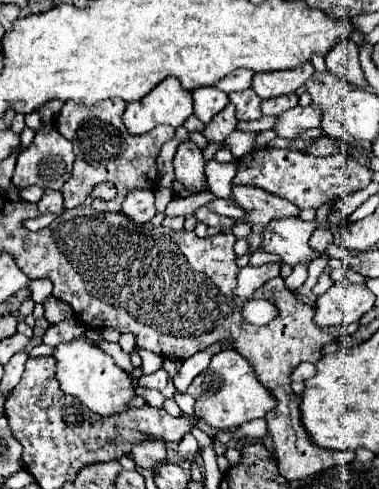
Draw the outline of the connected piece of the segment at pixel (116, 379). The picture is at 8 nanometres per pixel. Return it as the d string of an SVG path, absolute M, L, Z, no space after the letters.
M75 339L69 343L59 343L55 347L53 357L57 359L57 379L59 379L61 391L81 399L83 405L87 405L91 411L99 415L121 413L125 411L127 401L135 397L131 377L115 365L113 357L103 353L103 349L99 349L91 341Z

